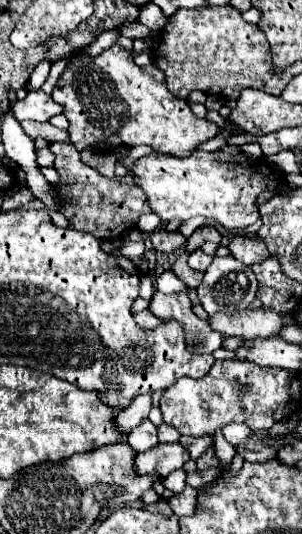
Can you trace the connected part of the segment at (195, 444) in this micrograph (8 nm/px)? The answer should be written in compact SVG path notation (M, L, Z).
M180 436L180 444L190 450L190 458L196 460L202 452L206 452L212 446L212 438L190 438L190 436Z

